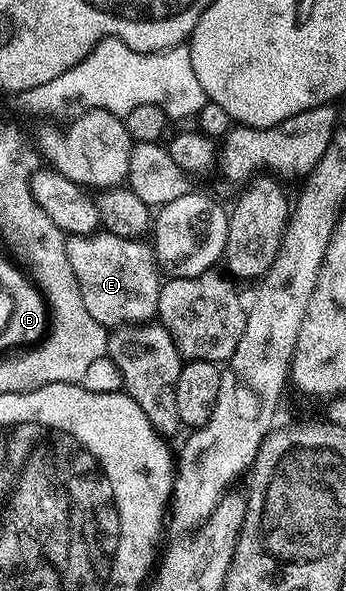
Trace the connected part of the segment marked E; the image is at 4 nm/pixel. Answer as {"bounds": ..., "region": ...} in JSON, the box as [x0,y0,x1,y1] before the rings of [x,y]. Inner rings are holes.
{"bounds":[65,231,163,330],"region":[[[104,231],[91,237],[70,236],[65,242],[71,271],[75,271],[79,291],[83,291],[83,304],[91,319],[104,325],[106,330],[149,323],[157,317],[163,277],[152,248],[143,244],[142,240],[131,241]]]}

